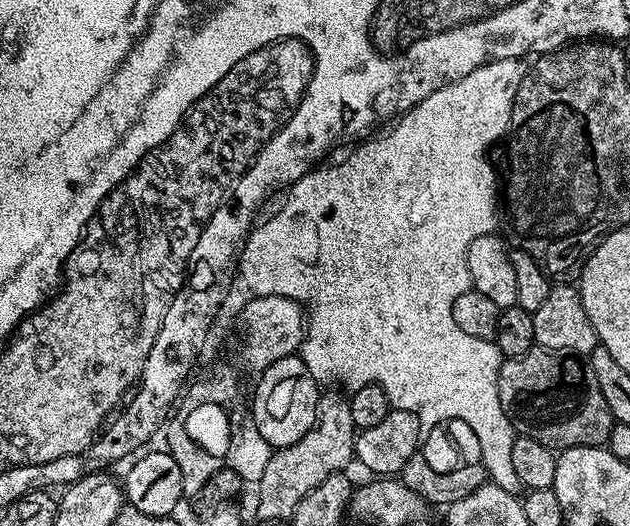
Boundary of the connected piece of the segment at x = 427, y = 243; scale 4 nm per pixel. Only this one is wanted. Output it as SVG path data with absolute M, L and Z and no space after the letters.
M516 58L495 59L494 62L479 66L474 72L468 73L466 77L443 86L442 89L430 93L430 97L418 101L418 105L405 111L391 124L393 127L385 135L364 141L369 141L369 143L361 142L359 144L361 147L357 151L350 152L341 163L336 163L333 167L321 166L319 169L309 171L298 182L292 184L287 192L288 200L264 224L261 222L259 225L253 226L252 230L248 232L248 238L240 248L238 256L238 275L240 267L240 275L244 278L245 285L252 290L253 296L296 295L296 298L302 298L313 306L312 329L305 344L303 360L306 369L310 369L313 377L325 380L343 380L343 383L351 384L352 387L358 385L365 387L371 383L378 385L386 393L389 404L395 410L414 413L418 417L421 428L424 429L435 423L445 423L452 418L465 420L466 427L472 430L476 438L487 478L515 496L521 494L522 488L518 481L518 473L514 473L514 465L510 465L510 449L518 438L518 433L512 427L512 422L506 417L498 397L501 353L493 340L470 337L470 333L462 333L462 329L458 329L458 325L454 325L452 310L454 301L458 301L458 297L462 297L462 293L472 290L470 269L466 265L466 253L470 249L471 243L478 237L493 234L496 230L492 225L492 171L490 171L486 159L481 158L481 152L486 149L488 141L492 141L504 129L504 123L510 121L518 89L521 87L527 68L525 60Z

